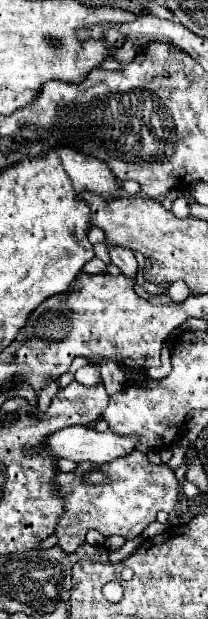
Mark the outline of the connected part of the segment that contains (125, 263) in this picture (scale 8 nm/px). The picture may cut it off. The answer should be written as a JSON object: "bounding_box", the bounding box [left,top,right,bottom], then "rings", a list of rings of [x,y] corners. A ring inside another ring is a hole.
{"bounding_box":[109,246,139,278],"rings":[[[109,246],[109,254],[111,254],[111,262],[129,278],[135,278],[135,274],[139,272],[139,264],[137,258],[133,256],[133,252],[129,248],[123,246]]]}

